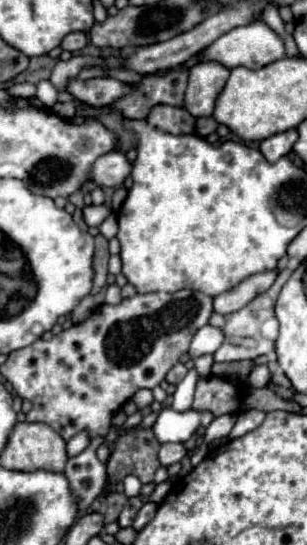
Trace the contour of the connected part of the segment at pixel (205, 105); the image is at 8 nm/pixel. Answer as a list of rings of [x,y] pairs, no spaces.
[[[197,63],[189,69],[189,85],[183,97],[185,109],[193,117],[209,117],[215,101],[229,79],[229,69],[219,63]]]

